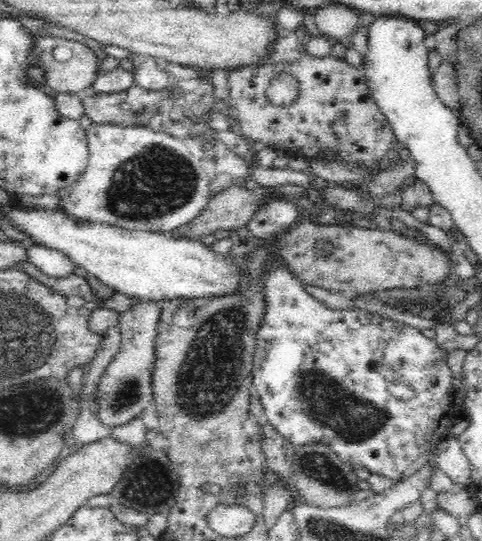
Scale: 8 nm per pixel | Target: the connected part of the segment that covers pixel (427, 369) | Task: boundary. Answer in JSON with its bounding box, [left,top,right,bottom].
[253,256,454,482]

